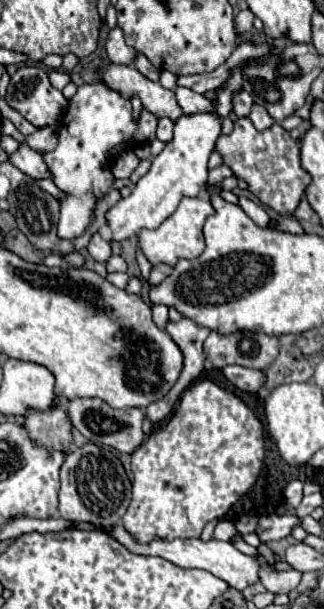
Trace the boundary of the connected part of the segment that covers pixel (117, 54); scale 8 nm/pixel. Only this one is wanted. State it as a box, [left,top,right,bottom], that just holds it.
[106,28,136,66]

